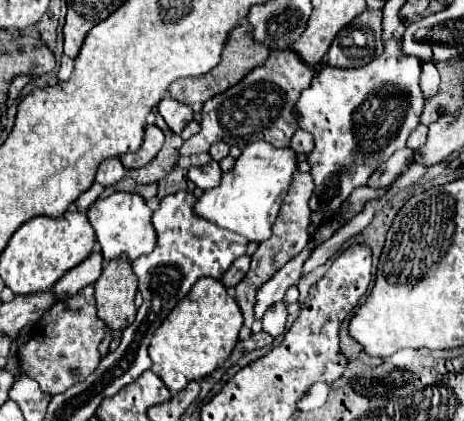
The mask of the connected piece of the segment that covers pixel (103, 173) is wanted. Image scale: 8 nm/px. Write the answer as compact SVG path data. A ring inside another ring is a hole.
M110 159L110 161L104 161L104 163L98 167L96 183L104 185L104 187L112 187L112 185L118 183L124 175L126 175L126 169L124 169L124 165L120 163L120 159Z

